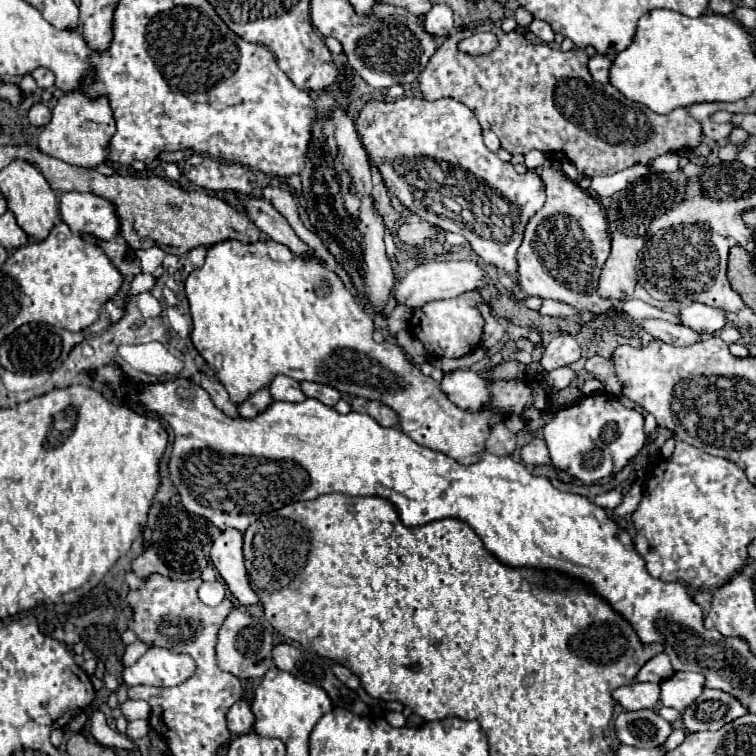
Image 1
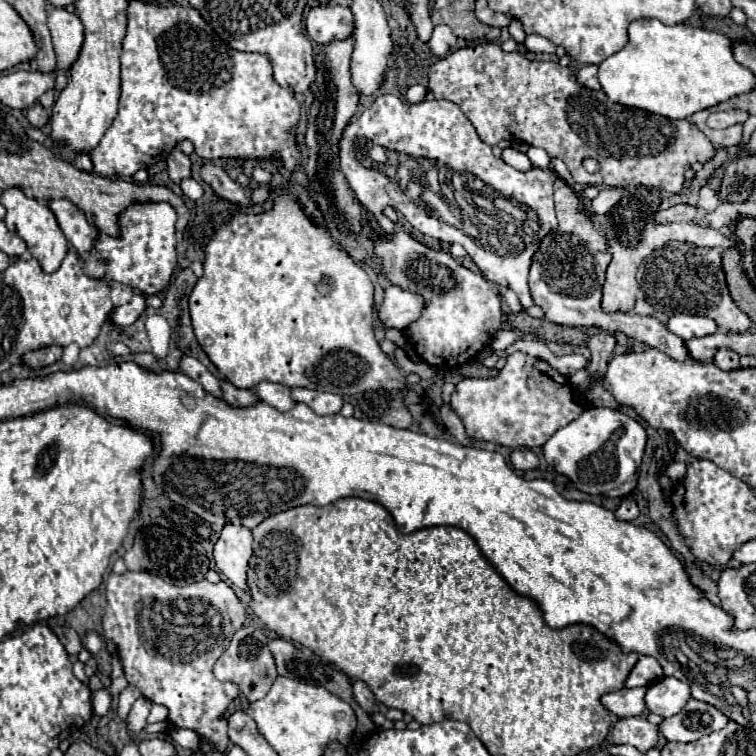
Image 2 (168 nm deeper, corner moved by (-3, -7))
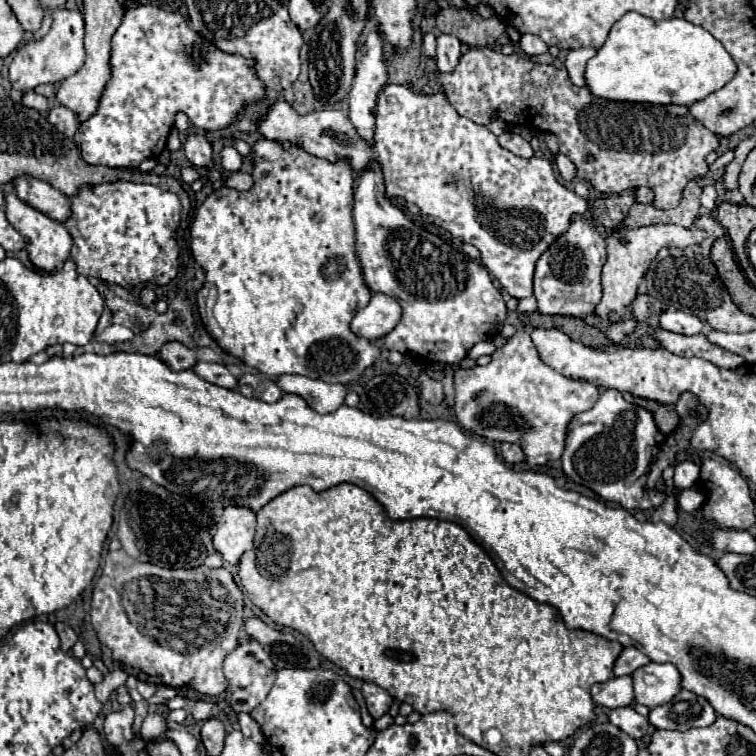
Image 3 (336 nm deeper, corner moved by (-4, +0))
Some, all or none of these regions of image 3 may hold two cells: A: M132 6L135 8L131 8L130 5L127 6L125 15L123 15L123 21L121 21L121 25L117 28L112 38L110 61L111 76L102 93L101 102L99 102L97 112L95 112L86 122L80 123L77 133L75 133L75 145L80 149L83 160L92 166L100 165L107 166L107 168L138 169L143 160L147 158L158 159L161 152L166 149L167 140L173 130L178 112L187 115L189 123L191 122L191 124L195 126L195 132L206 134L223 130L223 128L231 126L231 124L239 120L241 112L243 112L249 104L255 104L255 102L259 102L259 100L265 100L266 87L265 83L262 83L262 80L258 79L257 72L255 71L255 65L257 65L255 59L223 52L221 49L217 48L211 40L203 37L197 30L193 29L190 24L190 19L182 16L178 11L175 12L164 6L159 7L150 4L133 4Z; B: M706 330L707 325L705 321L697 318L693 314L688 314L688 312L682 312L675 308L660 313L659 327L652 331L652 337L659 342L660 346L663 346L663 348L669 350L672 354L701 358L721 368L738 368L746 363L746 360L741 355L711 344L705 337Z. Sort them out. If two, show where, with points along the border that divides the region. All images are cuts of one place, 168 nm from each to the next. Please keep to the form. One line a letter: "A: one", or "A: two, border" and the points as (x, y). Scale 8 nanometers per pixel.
A: one
B: two, border (659, 327), (668, 331), (685, 334), (704, 332)

